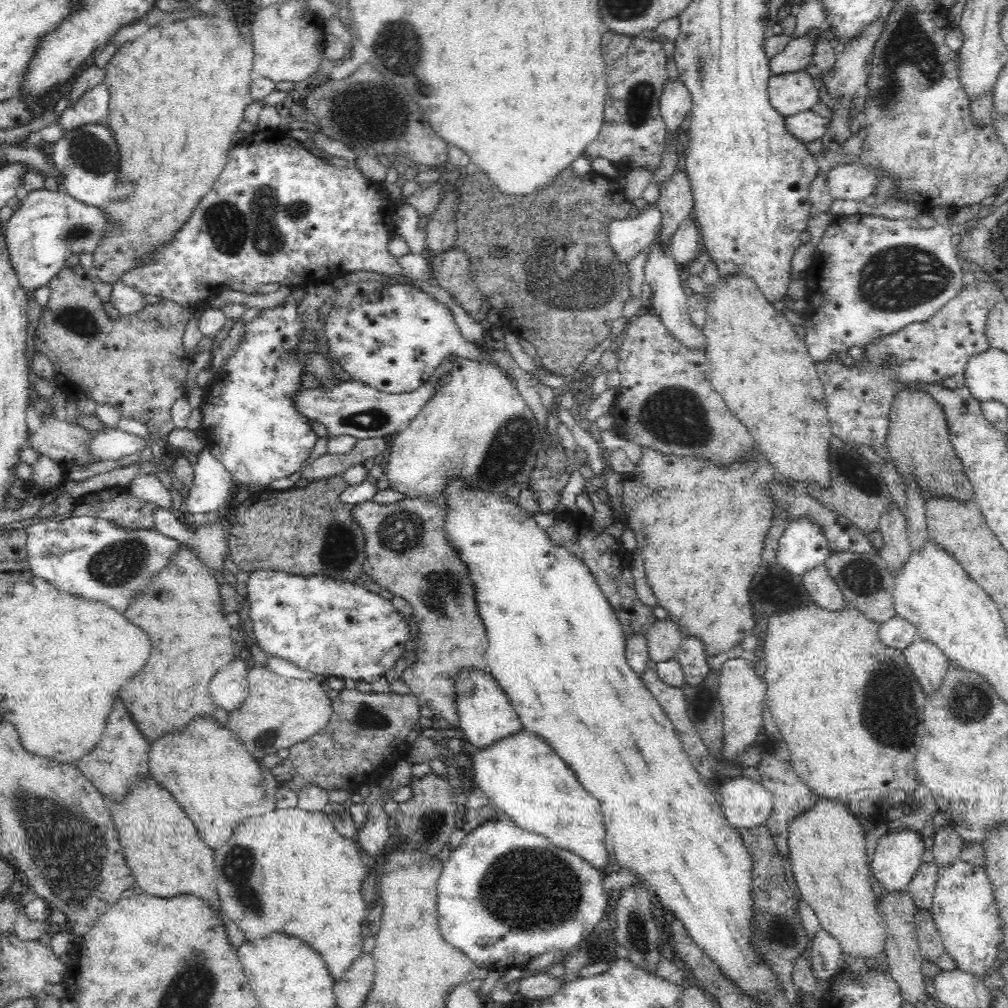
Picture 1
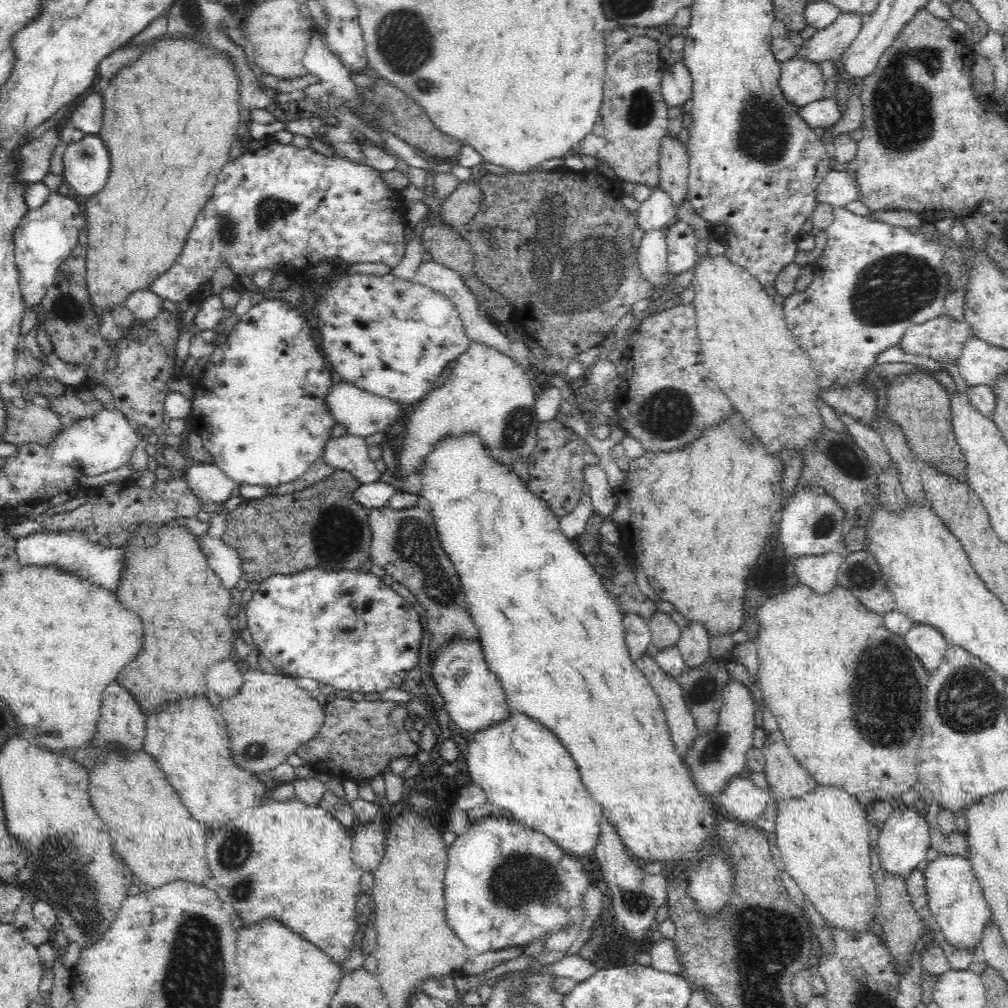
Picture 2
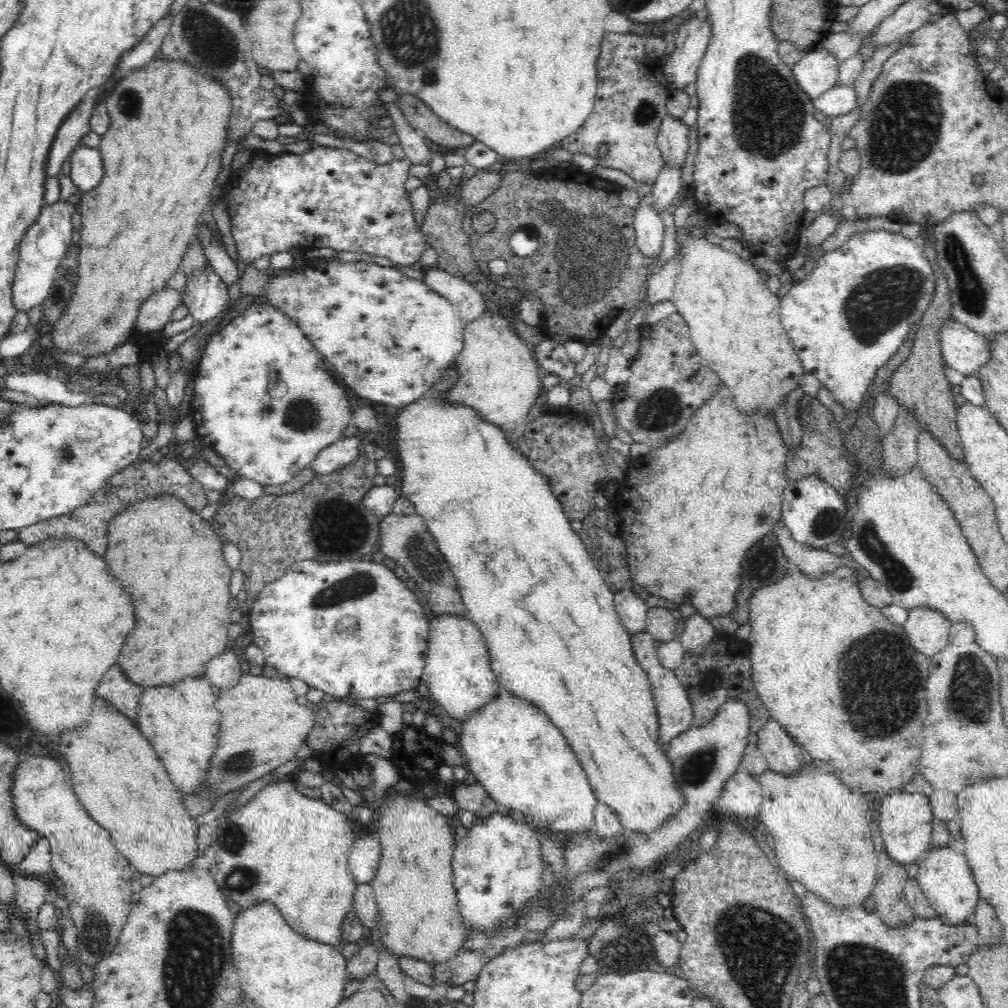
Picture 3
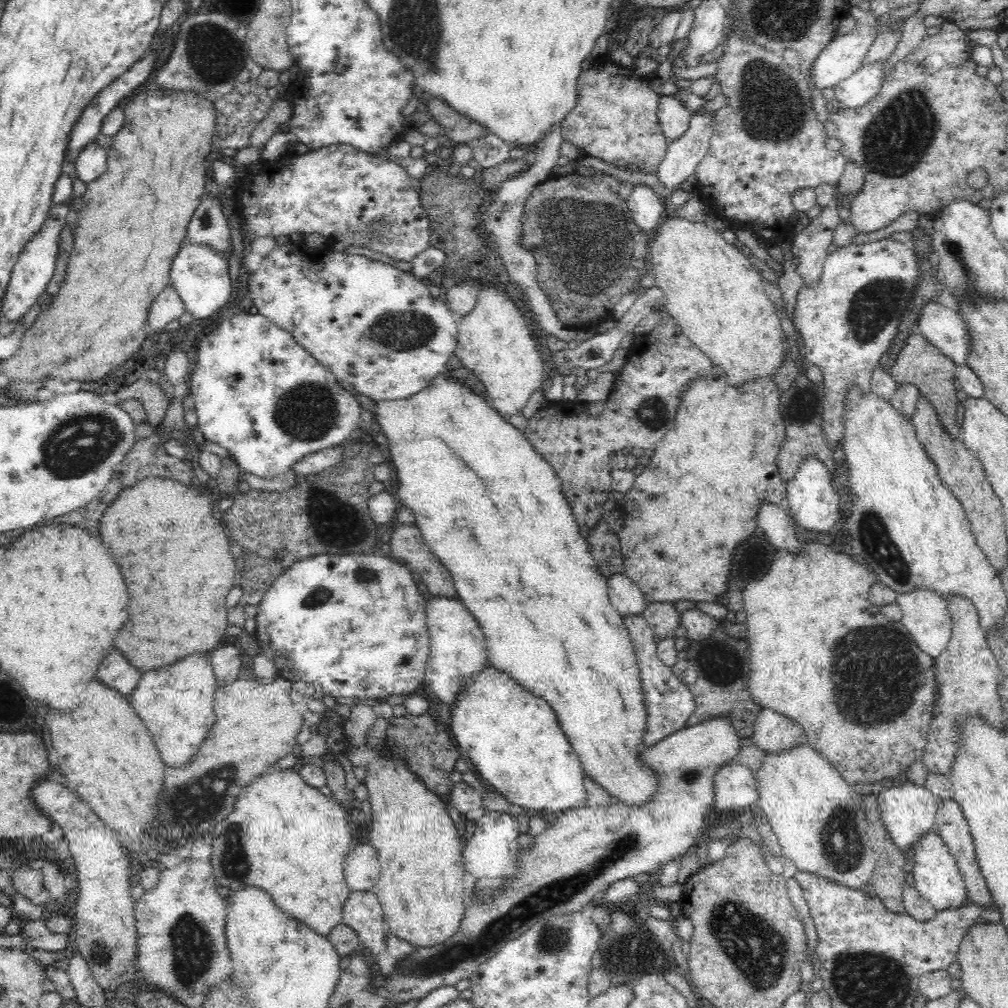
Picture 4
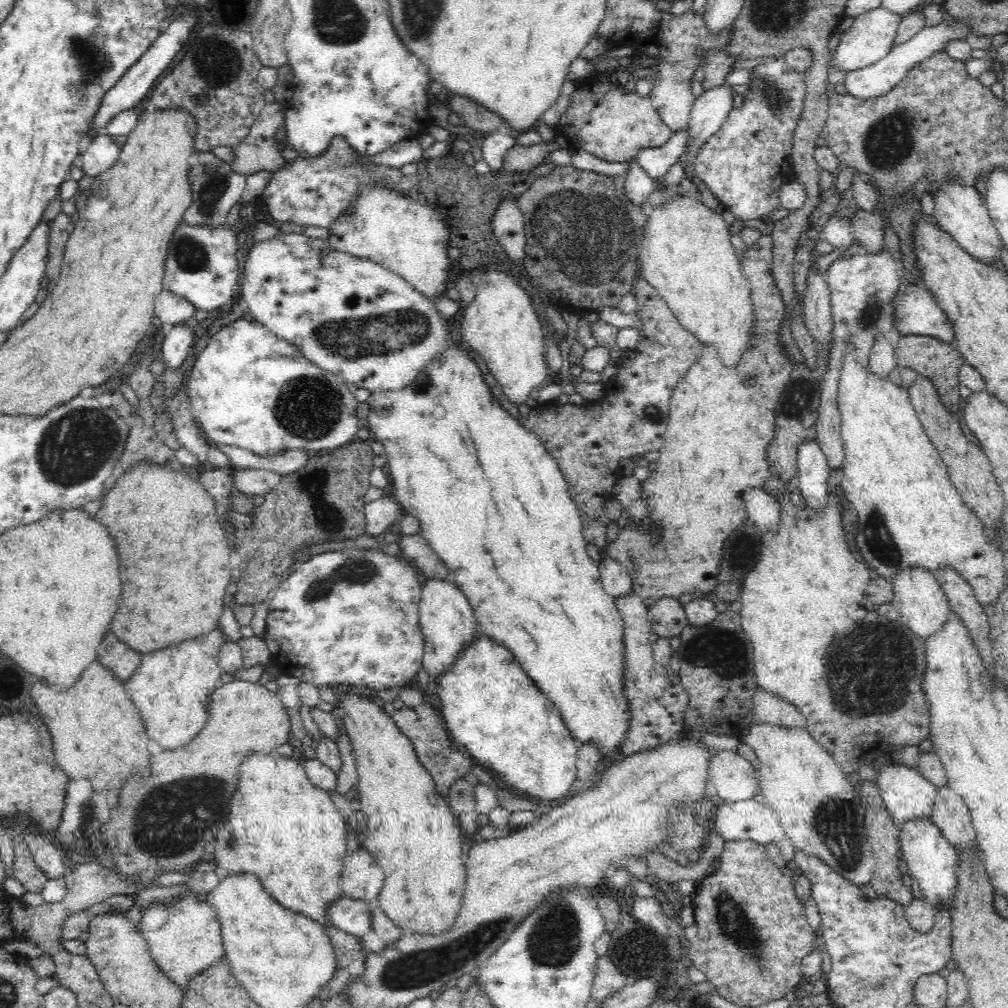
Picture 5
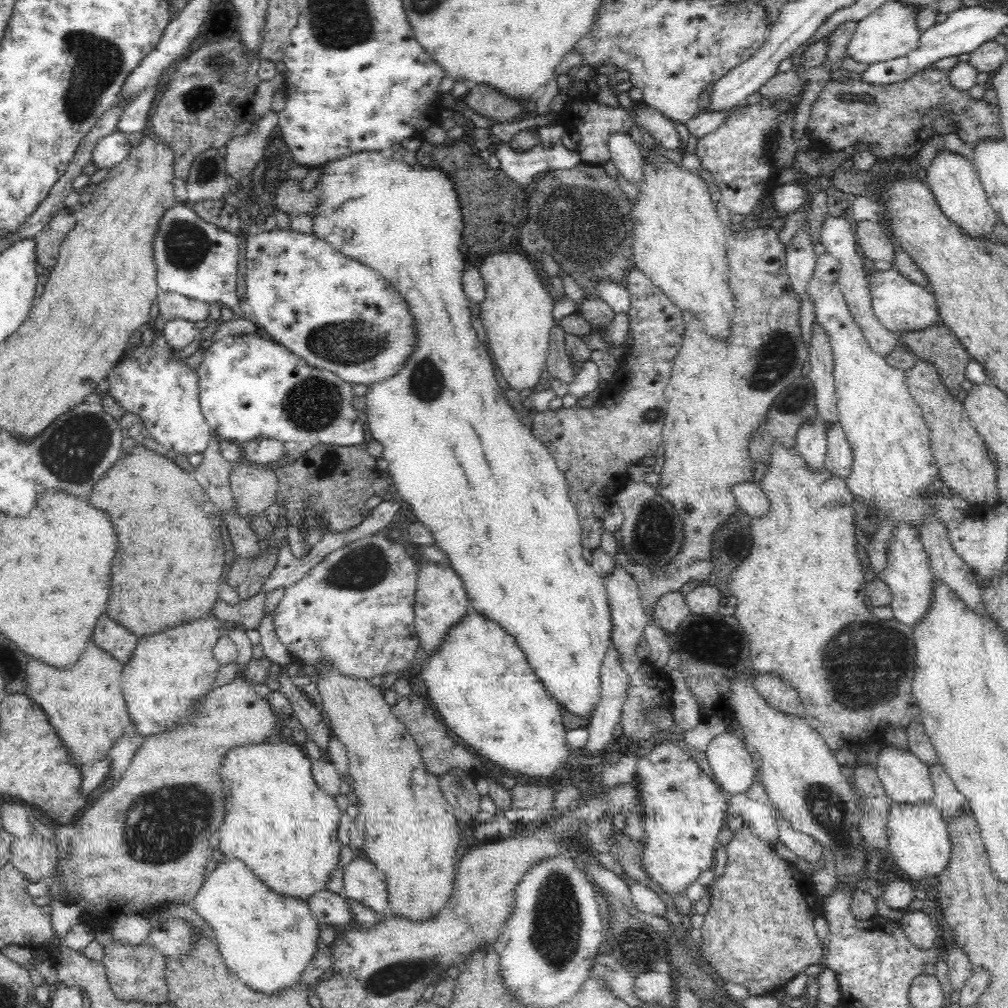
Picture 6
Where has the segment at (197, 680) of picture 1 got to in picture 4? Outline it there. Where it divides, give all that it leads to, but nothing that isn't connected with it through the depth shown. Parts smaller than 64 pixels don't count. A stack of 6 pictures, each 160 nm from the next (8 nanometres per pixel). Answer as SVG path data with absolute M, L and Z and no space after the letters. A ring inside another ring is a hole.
M149 476L145 479L116 497L105 509L99 522L102 542L110 548L112 558L118 562L130 592L130 620L122 626L114 642L118 652L122 652L122 656L140 672L170 666L190 654L210 652L222 640L228 639L226 594L234 586L232 580L235 575L235 558L230 553L231 542L222 527L218 512L212 509L208 491L198 485L187 488L168 478L165 480ZM156 638L158 642L162 640L162 648L152 646ZM176 644L178 656L174 656Z

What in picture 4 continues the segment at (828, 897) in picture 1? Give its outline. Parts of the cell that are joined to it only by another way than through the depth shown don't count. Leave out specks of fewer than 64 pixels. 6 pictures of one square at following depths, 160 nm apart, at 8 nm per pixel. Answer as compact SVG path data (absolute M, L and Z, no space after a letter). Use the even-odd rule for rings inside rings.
M809 745L797 746L780 754L764 754L762 761L762 766L753 773L759 794L756 803L766 814L766 820L778 839L782 860L792 862L803 874L824 877L852 890L865 890L877 868L878 856L868 838L868 826L860 806L862 798L854 792L853 786L848 785L824 755Z

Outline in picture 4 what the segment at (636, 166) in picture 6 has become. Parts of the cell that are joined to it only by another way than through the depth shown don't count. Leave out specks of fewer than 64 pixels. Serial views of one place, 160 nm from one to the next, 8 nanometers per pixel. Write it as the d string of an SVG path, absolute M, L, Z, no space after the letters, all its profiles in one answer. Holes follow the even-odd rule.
M643 185L634 186L627 205L632 221L650 238L656 234L657 228L669 212L667 204L658 199L652 189Z

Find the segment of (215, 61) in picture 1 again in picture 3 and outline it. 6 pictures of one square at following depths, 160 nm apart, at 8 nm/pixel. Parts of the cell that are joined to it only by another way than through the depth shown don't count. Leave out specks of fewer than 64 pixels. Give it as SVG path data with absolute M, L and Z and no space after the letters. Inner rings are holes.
M155 57L148 64L125 75L124 80L116 82L106 97L106 113L110 119L109 127L102 136L98 150L101 152L104 162L104 176L98 186L95 186L89 193L84 193L78 201L78 212L81 215L81 241L78 244L80 249L79 266L77 272L78 280L68 306L64 309L62 316L58 319L55 327L51 330L49 340L45 335L40 335L39 340L46 346L52 347L55 354L58 352L68 352L68 354L80 354L82 359L98 357L116 349L122 342L128 340L128 333L136 324L136 314L140 304L154 292L158 292L166 287L166 282L181 263L185 256L188 244L196 237L199 224L198 218L206 210L211 201L212 190L215 188L215 180L218 173L222 171L222 152L228 143L227 130L229 126L229 116L231 115L231 96L229 90L215 78L204 76L204 72L199 72L187 62L172 62L166 58Z

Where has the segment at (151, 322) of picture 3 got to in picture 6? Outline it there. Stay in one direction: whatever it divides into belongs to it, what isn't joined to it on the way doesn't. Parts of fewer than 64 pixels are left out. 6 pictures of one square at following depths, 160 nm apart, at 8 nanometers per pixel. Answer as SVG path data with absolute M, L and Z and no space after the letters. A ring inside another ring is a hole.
M159 290L156 302L162 320L160 324L174 319L184 319L194 323L204 320L206 315L209 315L209 305L178 293Z

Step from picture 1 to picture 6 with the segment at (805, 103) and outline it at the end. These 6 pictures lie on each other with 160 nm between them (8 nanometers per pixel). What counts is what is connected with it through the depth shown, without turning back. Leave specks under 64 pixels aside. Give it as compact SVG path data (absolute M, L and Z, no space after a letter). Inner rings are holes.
M886 2L869 16L859 20L852 34L852 38L846 44L846 55L856 62L874 64L886 62L908 54L918 44L921 32L916 28L916 16L919 8L905 6L901 2Z

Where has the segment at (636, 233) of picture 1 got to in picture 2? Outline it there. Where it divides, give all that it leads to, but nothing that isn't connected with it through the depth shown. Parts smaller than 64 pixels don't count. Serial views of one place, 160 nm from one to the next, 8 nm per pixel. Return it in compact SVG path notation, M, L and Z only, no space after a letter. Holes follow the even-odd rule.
M658 187L655 188L650 198L641 202L637 212L635 224L644 235L653 230L665 231L668 225L677 218L672 197Z

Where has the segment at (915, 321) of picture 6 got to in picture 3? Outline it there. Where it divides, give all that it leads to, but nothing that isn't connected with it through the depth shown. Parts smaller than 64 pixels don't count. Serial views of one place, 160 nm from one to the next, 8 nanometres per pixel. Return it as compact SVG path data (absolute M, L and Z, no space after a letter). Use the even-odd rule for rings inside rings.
M952 318L942 324L939 343L948 367L958 370L965 378L978 376L978 372L992 360L989 341Z

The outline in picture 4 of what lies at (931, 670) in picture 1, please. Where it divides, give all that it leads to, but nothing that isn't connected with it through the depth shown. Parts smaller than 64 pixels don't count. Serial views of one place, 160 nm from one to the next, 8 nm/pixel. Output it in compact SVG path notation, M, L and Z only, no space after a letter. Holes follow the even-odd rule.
M916 589L903 595L897 595L896 603L903 612L901 624L908 630L918 648L936 658L946 648L951 636L951 614L947 610L948 601L934 591Z

